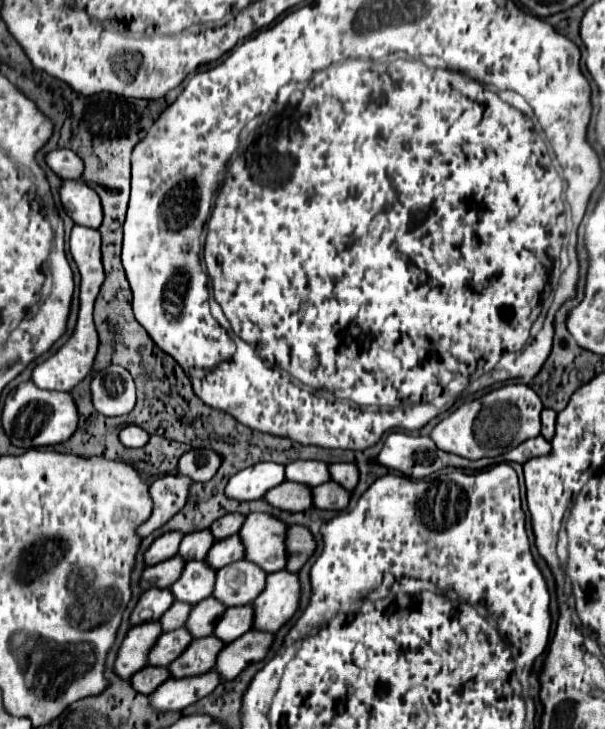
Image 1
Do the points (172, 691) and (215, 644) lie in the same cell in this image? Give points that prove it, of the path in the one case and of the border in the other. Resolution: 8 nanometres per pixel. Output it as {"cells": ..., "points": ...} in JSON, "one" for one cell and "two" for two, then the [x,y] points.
{"cells":"two","points":[[171,678],[183,679],[184,677],[195,677],[196,675],[203,675],[208,671],[214,670]]}

